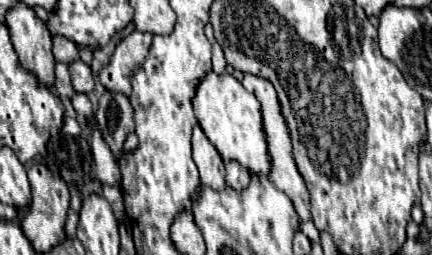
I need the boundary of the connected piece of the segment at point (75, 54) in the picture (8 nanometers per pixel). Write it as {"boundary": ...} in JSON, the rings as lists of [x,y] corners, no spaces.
{"boundary":[[[53,36],[53,54],[57,62],[71,64],[73,60],[79,60],[79,48],[71,40],[63,36]]]}

